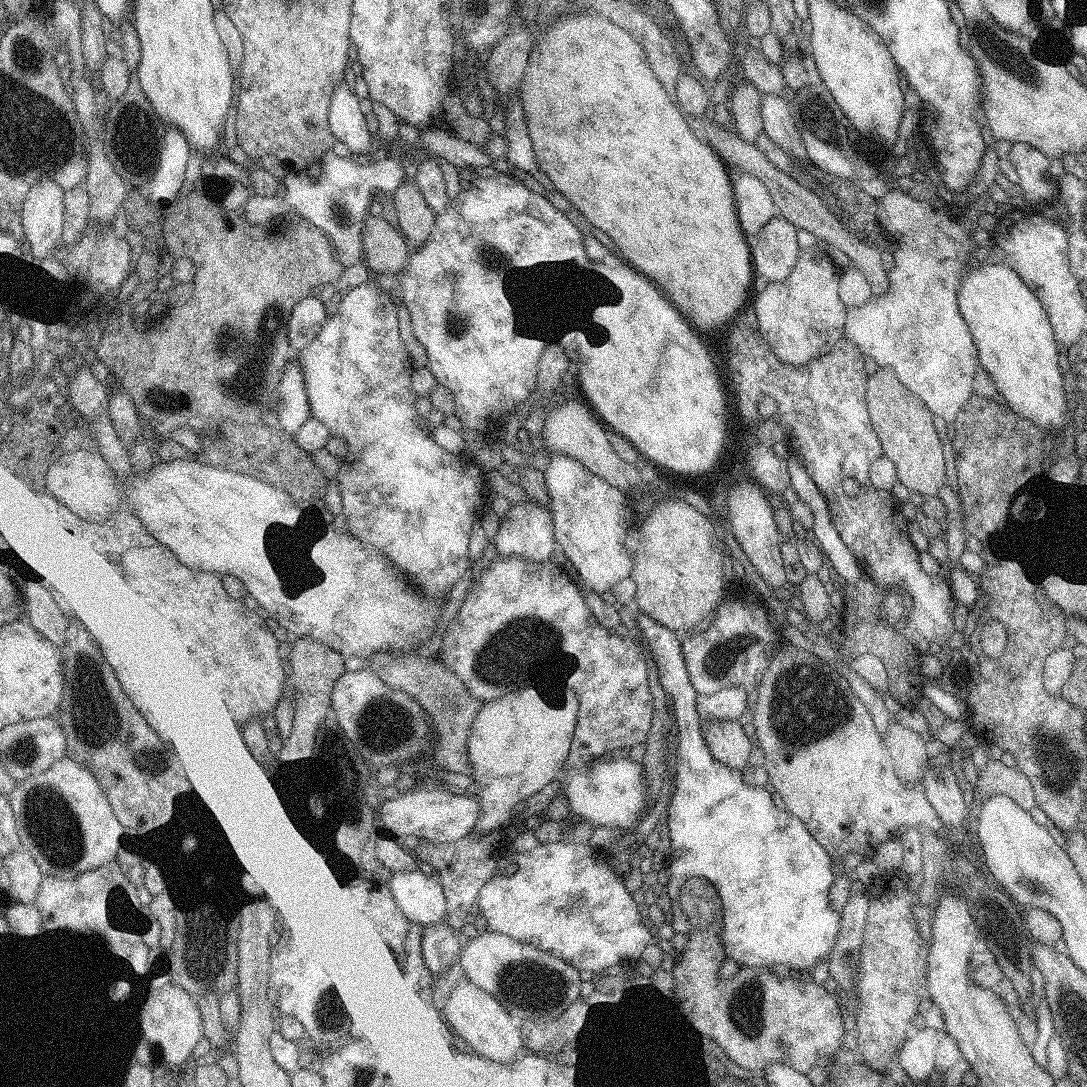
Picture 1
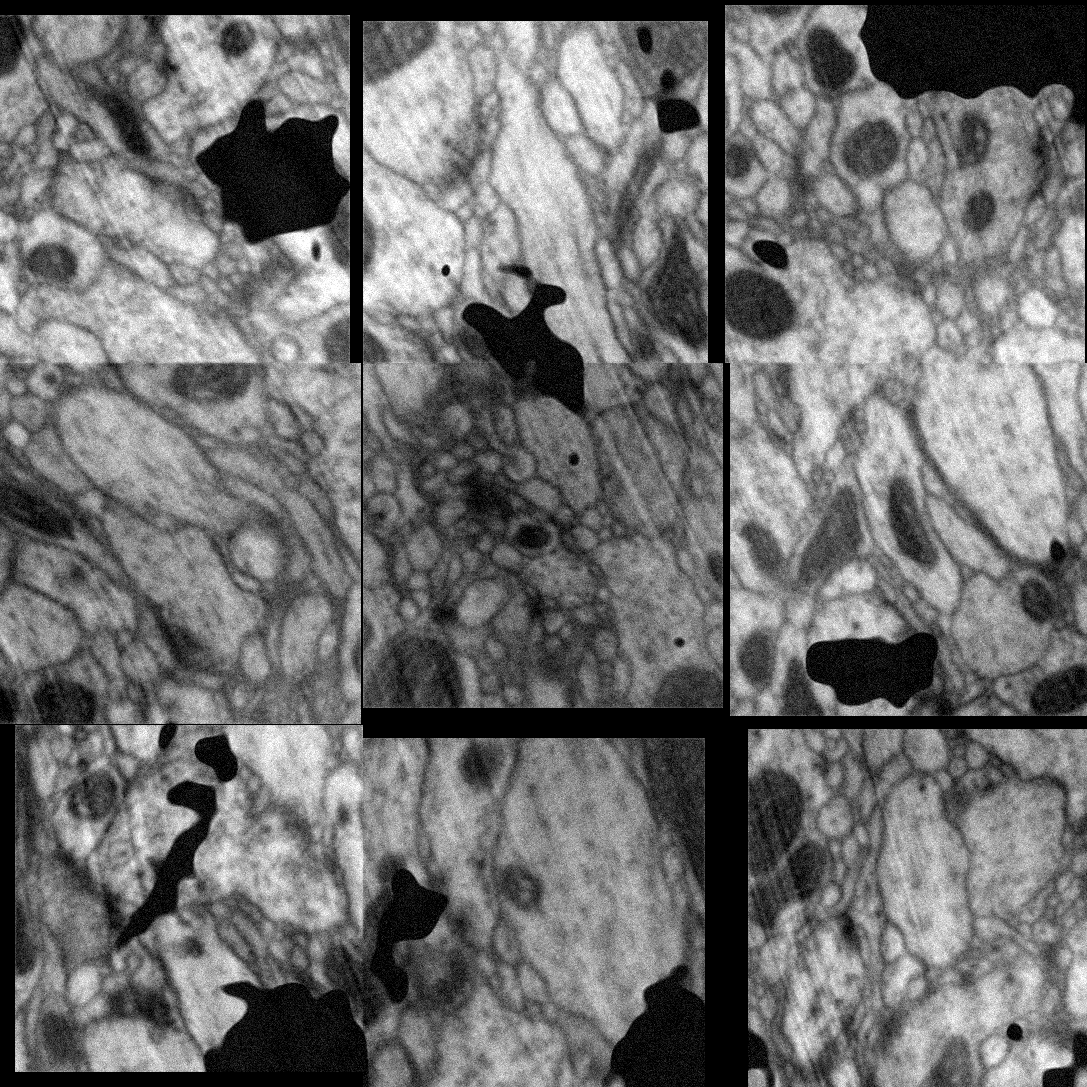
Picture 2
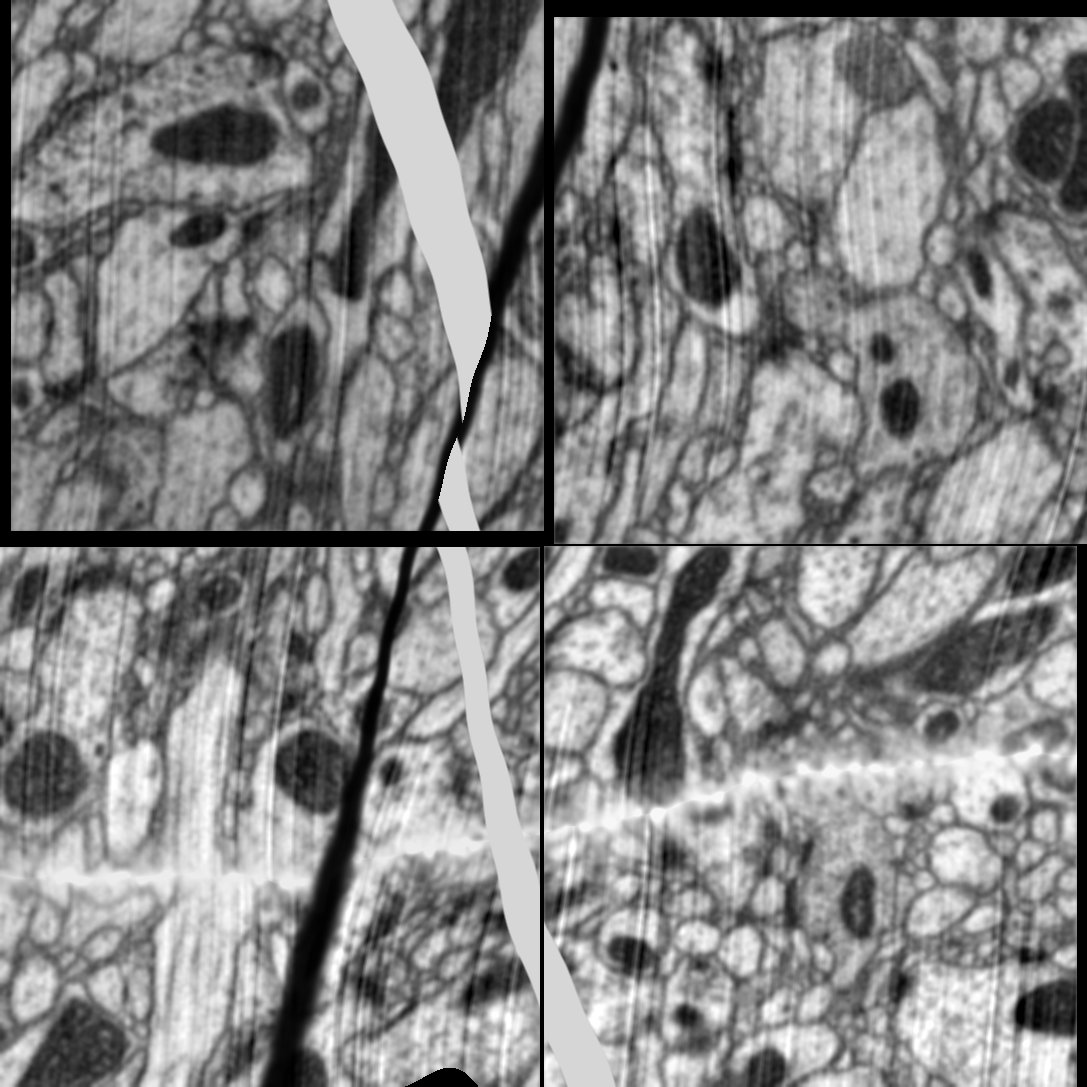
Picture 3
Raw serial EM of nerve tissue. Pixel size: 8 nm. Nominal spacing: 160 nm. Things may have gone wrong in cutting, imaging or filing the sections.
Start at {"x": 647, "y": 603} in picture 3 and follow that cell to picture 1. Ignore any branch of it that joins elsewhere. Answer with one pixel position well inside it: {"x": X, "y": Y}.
{"x": 527, "y": 530}

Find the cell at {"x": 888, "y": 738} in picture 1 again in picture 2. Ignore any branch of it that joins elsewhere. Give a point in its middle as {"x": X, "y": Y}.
{"x": 483, "y": 60}

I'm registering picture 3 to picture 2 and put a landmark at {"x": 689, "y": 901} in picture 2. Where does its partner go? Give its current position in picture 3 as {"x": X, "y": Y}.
{"x": 475, "y": 160}

